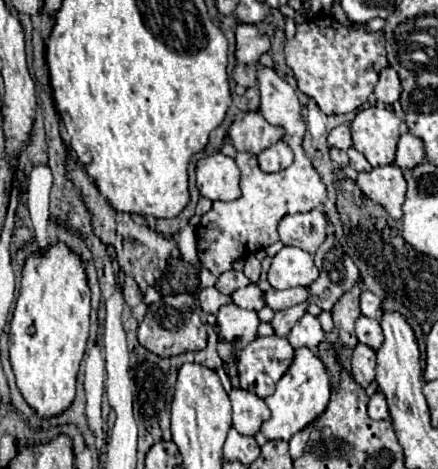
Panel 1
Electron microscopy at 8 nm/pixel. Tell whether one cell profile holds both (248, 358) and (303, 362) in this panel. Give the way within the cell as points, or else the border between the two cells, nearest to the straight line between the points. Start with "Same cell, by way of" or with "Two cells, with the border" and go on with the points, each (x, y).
Two cells, with the border (265, 399), (275, 392), (275, 385), (278, 383), (278, 380), (288, 371), (294, 359), (295, 349)

